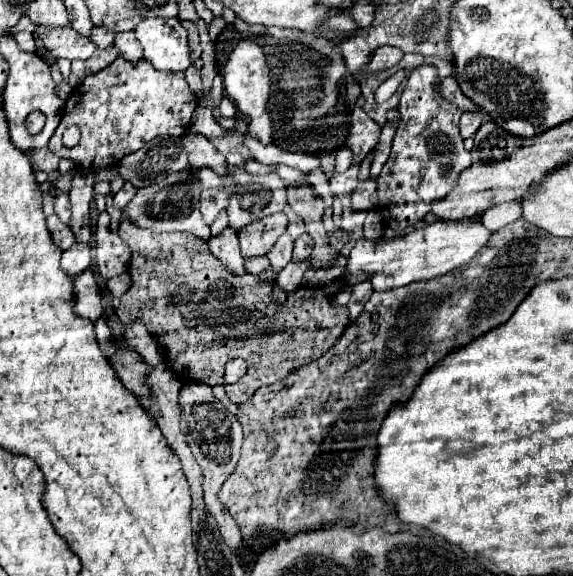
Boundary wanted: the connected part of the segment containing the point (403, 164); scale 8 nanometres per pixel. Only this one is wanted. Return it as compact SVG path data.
M423 63L411 71L401 93L399 113L401 121L389 161L377 179L381 205L403 205L409 201L433 203L435 199L445 199L457 185L459 171L471 167L471 153L463 147L463 137L459 135L459 119L463 111L441 95L437 69L433 65Z

